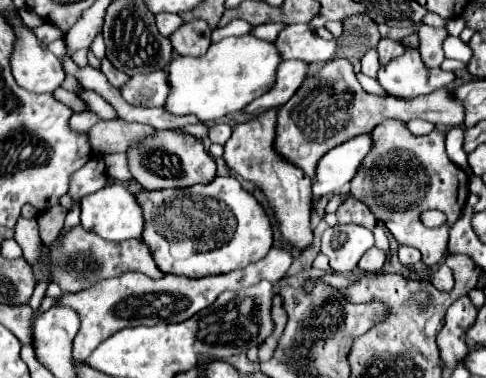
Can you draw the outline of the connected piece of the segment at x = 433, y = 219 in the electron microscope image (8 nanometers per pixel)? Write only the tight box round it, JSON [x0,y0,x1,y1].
[420,209,446,227]

